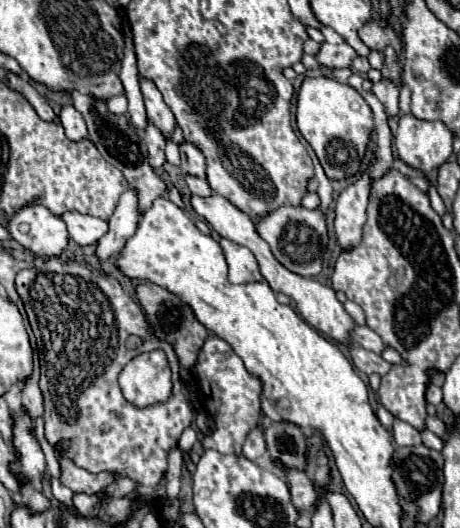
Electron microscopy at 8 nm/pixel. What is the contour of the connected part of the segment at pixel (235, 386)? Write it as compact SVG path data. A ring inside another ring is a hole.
M215 334L207 336L191 372L199 380L203 406L215 422L211 434L203 438L203 448L213 448L221 454L241 454L247 434L261 422L261 380L249 374L233 348Z

